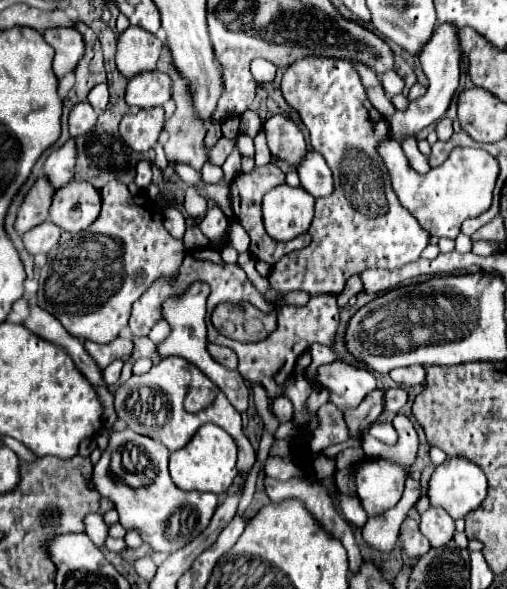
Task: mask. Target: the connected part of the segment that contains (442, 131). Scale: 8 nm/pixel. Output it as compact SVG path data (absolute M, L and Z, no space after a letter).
M440 119L438 125L436 125L436 133L438 133L438 139L442 141L448 141L452 137L452 119Z

